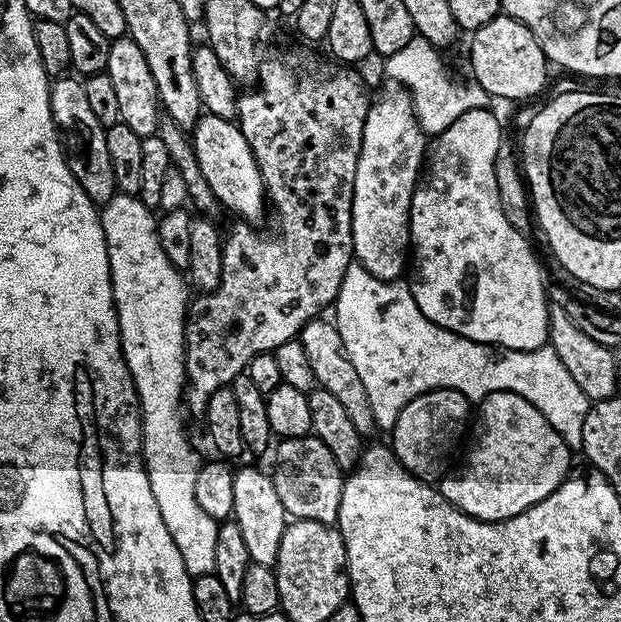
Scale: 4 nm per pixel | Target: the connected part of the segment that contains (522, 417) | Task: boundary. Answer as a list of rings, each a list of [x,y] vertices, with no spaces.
[[[490,393],[479,407],[480,436],[468,455],[468,464],[461,469],[460,479],[445,477],[439,480],[438,489],[459,511],[498,523],[521,515],[560,488],[570,474],[570,449],[550,421],[526,397],[518,397],[518,393]]]

